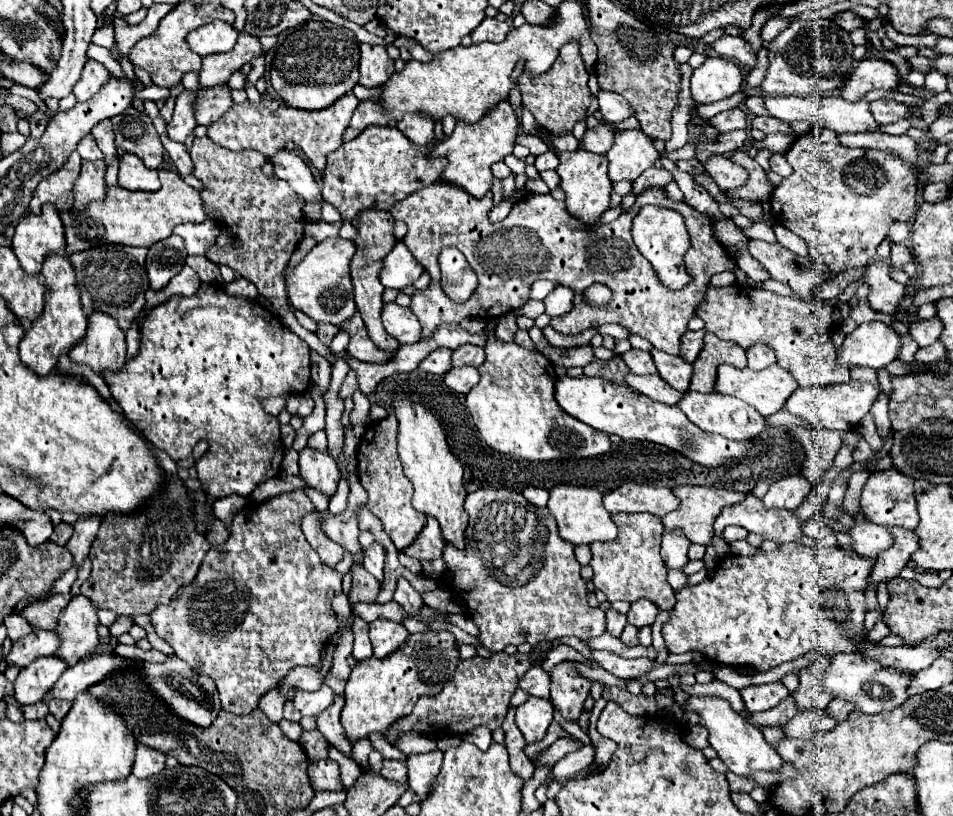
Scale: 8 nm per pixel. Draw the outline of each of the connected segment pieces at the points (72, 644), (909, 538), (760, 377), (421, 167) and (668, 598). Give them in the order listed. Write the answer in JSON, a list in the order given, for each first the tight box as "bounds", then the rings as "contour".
[{"bounds":[56,594,100,666],"contour":[[[82,594],[74,596],[58,618],[56,634],[62,644],[56,650],[56,656],[64,658],[68,666],[88,658],[100,646],[98,626],[98,606]]]},{"bounds":[870,526,920,584],"contour":[[[888,526],[888,532],[892,534],[892,546],[878,554],[876,564],[870,574],[872,584],[888,582],[900,574],[900,570],[910,562],[910,556],[918,550],[920,538],[916,538],[914,530],[900,528],[900,526]]]},{"bounds":[716,364,800,416],"contour":[[[724,364],[718,368],[718,380],[716,380],[716,392],[720,394],[728,394],[734,398],[740,398],[744,402],[748,402],[750,406],[754,406],[762,416],[770,416],[776,414],[784,402],[790,398],[790,394],[794,394],[800,386],[796,384],[796,380],[792,378],[792,374],[788,374],[784,368],[780,368],[778,364],[772,364],[760,372],[754,372],[750,368],[732,368],[730,364]]]},{"bounds":[322,126,448,222],"contour":[[[370,126],[354,140],[344,142],[338,150],[326,158],[322,176],[322,198],[330,202],[342,216],[342,220],[356,222],[364,210],[390,210],[398,200],[404,200],[416,190],[434,184],[448,160],[430,158],[430,152],[442,140],[434,138],[430,144],[416,146],[396,126]]]},{"bounds":[590,514,676,608],"contour":[[[612,514],[614,524],[618,526],[618,538],[610,544],[592,544],[592,560],[590,566],[594,570],[594,586],[602,590],[608,602],[624,600],[636,602],[638,598],[650,598],[658,604],[658,608],[674,608],[676,592],[666,580],[668,568],[660,556],[660,536],[664,532],[664,524],[660,518],[652,514]]]}]

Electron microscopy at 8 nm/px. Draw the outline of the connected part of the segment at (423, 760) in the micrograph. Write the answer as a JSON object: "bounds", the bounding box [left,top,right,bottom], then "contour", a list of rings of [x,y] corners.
{"bounds":[408,750,442,800],"contour":[[[434,750],[428,754],[414,754],[408,758],[408,786],[422,800],[432,792],[432,784],[440,772],[442,752]]]}

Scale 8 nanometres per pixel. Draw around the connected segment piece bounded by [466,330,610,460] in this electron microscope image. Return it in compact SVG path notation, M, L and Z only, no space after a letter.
M486 330L486 360L478 366L480 382L466 394L466 408L486 444L500 454L524 460L586 458L606 454L610 438L588 424L566 414L552 398L554 368L538 350L520 348L514 342L502 342L494 330Z

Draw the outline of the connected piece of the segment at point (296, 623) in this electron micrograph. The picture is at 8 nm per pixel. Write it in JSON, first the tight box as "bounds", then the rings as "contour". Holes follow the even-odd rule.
{"bounds":[150,490,342,716],"contour":[[[302,490],[284,492],[262,504],[242,508],[230,522],[228,540],[210,548],[196,578],[180,588],[182,594],[172,596],[170,604],[160,604],[150,612],[150,622],[156,634],[174,648],[174,654],[180,660],[216,682],[222,708],[236,716],[250,714],[258,706],[258,698],[268,690],[278,688],[290,668],[318,664],[326,642],[338,630],[332,600],[342,592],[342,574],[322,564],[302,534],[300,522],[304,514],[312,510],[314,504]],[[206,620],[214,622],[208,630],[204,626]]]}

